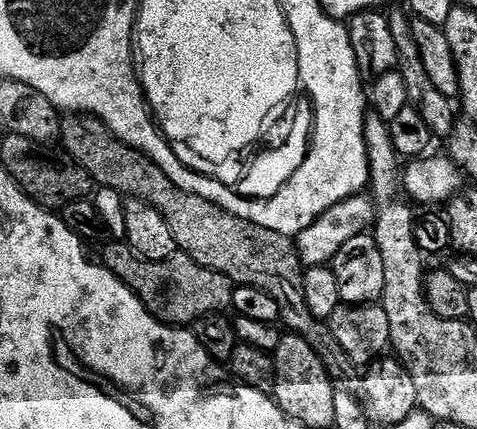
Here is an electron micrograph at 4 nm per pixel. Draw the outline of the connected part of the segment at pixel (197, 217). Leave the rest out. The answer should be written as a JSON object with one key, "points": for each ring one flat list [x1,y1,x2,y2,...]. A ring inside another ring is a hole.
{"points":[[90,114,65,117,60,123,59,141,64,142,63,153,86,168,97,187,114,188,114,192,123,194,125,199,137,198,153,206,162,220,170,224,177,247,195,262,226,275,236,286,253,286,274,296,274,300,278,300,283,329,302,336,302,340,306,340,306,344,318,352,329,378,338,384,339,389,363,399,364,376,361,367,346,356,342,344,338,344,334,337,331,325,325,319,314,316,306,305,303,288,306,267,291,237,259,227,250,220,240,219,218,204,178,188,174,180,170,180,170,176,158,168,153,158,148,158,140,150,114,137,106,123]]}

